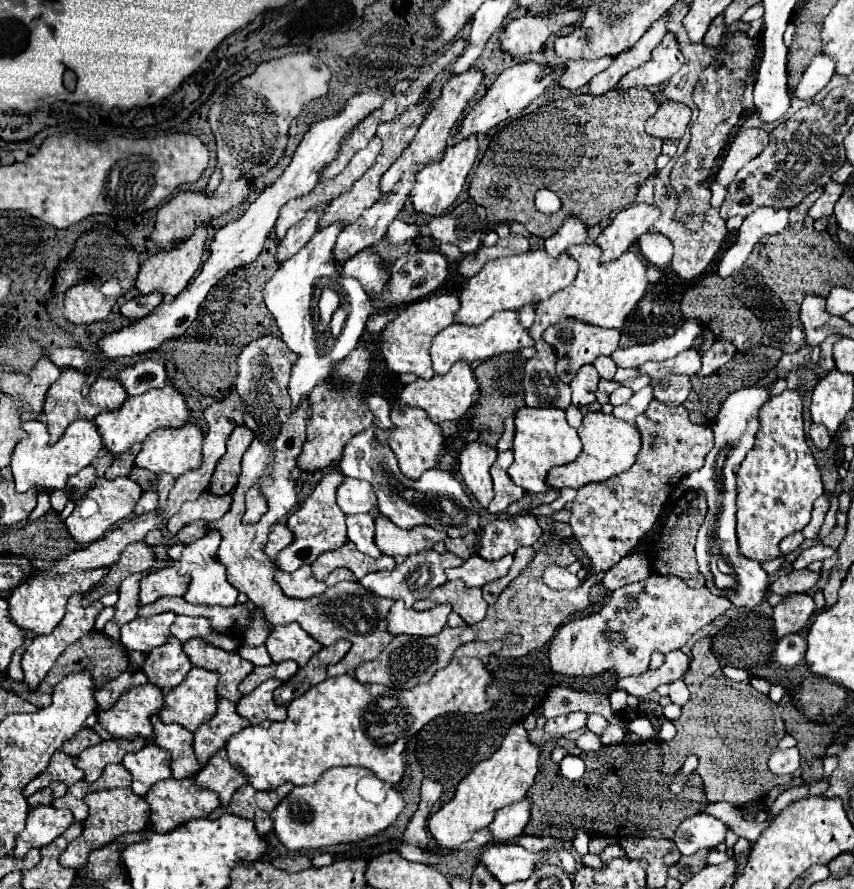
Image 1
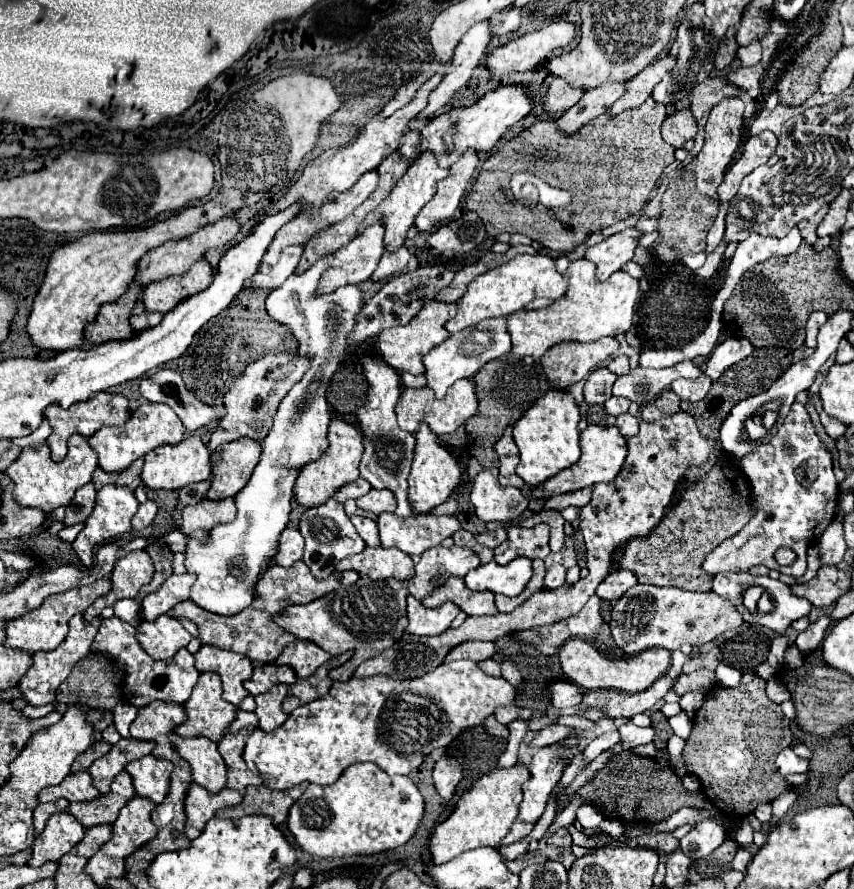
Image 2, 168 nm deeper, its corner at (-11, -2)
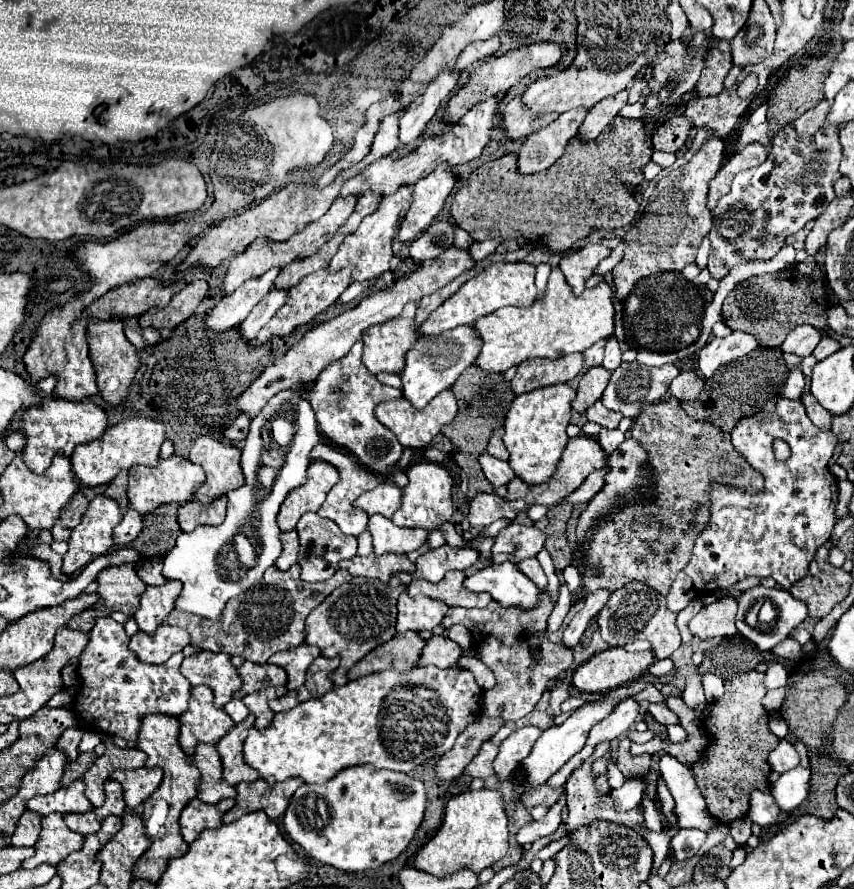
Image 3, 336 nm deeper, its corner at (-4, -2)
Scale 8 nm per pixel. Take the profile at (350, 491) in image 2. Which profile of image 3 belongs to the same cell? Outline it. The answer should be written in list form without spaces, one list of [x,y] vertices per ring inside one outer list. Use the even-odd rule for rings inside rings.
[[[329,443],[317,445],[317,447],[313,449],[313,453],[311,453],[311,461],[313,461],[313,459],[325,459],[325,461],[331,461],[331,463],[337,465],[337,469],[339,469],[339,473],[341,473],[341,475],[339,475],[339,477],[341,477],[339,483],[327,493],[325,503],[321,505],[321,509],[319,509],[317,513],[323,515],[323,517],[327,517],[327,519],[333,519],[345,535],[359,537],[359,535],[365,531],[367,519],[369,519],[369,517],[367,517],[367,513],[363,513],[361,509],[355,509],[355,507],[353,507],[353,501],[357,499],[357,495],[361,495],[364,492],[369,491],[369,489],[377,487],[377,485],[379,485],[379,479],[375,477],[375,473],[363,469],[363,465],[351,461],[347,455],[339,453],[339,451],[337,451],[333,445],[329,445]]]

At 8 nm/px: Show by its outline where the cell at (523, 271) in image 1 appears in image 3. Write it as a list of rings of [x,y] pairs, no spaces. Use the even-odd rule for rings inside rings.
[[[527,261],[519,263],[491,263],[479,275],[469,279],[455,295],[451,295],[437,311],[429,315],[429,319],[421,325],[423,335],[439,335],[457,325],[473,325],[479,317],[485,317],[505,305],[515,307],[531,307],[537,299],[535,287],[535,265]]]

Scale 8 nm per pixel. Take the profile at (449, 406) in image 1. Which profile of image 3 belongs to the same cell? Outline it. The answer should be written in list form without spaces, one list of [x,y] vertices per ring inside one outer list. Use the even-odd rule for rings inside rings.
[[[451,389],[439,393],[439,397],[435,397],[431,401],[431,405],[427,405],[425,409],[415,409],[405,397],[399,397],[399,399],[391,399],[391,401],[383,401],[377,405],[375,409],[375,417],[389,429],[395,431],[399,443],[403,443],[405,447],[413,447],[413,449],[421,449],[421,447],[427,447],[431,443],[431,439],[445,427],[449,425],[455,415],[457,415],[457,399],[453,395]]]

